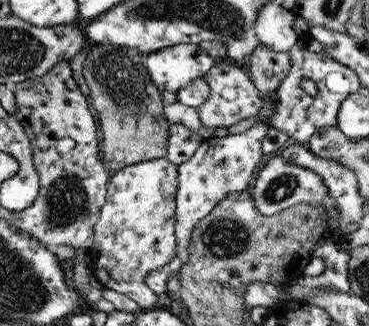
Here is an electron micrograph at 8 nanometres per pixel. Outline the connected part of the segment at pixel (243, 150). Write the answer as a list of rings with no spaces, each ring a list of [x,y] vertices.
[[[257,123],[256,127],[249,128],[241,134],[235,134],[220,138],[207,139],[197,148],[197,151],[185,162],[179,165],[179,191],[176,195],[176,241],[181,241],[181,253],[177,253],[172,263],[165,264],[163,268],[157,268],[149,275],[148,285],[158,294],[167,291],[167,282],[173,275],[177,275],[181,267],[191,255],[193,228],[201,220],[215,209],[231,191],[243,191],[247,189],[249,181],[255,175],[255,169],[259,167],[263,159],[261,141],[265,137],[268,126]]]

